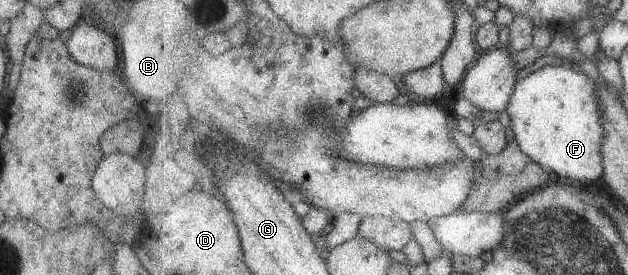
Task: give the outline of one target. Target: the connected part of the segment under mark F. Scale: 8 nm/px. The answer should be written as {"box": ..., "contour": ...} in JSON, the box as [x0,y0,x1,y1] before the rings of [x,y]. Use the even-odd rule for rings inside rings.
{"box":[506,66,606,184],"contour":[[[542,66],[517,82],[506,113],[517,143],[533,161],[574,184],[604,177],[606,119],[596,79],[565,66]]]}

